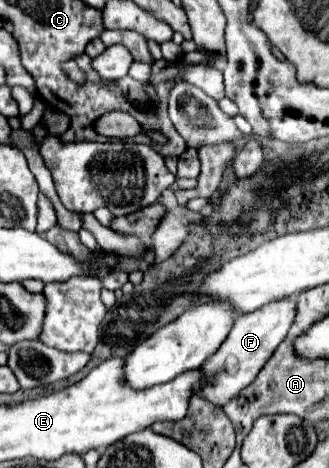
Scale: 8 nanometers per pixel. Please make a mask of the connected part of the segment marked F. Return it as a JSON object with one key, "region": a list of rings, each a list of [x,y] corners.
{"region":[[[283,298],[283,300],[277,300],[277,302],[265,304],[263,308],[255,310],[255,312],[247,312],[247,314],[237,316],[227,340],[201,366],[203,374],[207,372],[207,376],[211,374],[215,378],[213,384],[203,388],[205,398],[209,402],[213,402],[215,406],[225,406],[247,384],[251,384],[253,378],[257,376],[257,372],[263,368],[263,364],[275,352],[275,348],[285,340],[293,320],[295,320],[295,298]]]}

